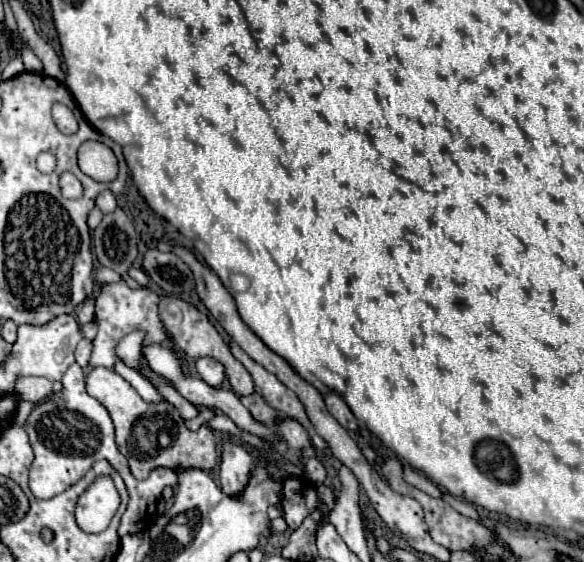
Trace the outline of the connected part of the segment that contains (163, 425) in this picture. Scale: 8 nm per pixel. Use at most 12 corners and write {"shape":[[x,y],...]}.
{"shape":[[93,368],[131,472],[217,466],[213,430],[189,432],[169,404],[147,404],[117,372]]}

